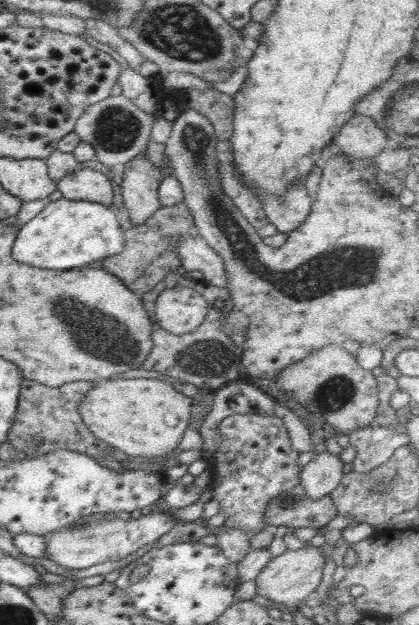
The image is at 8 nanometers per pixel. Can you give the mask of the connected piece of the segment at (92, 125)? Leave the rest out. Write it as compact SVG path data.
M110 95L95 105L88 106L78 119L73 133L81 142L89 144L97 160L110 169L122 168L134 157L144 154L152 142L153 115L141 111L124 95Z

